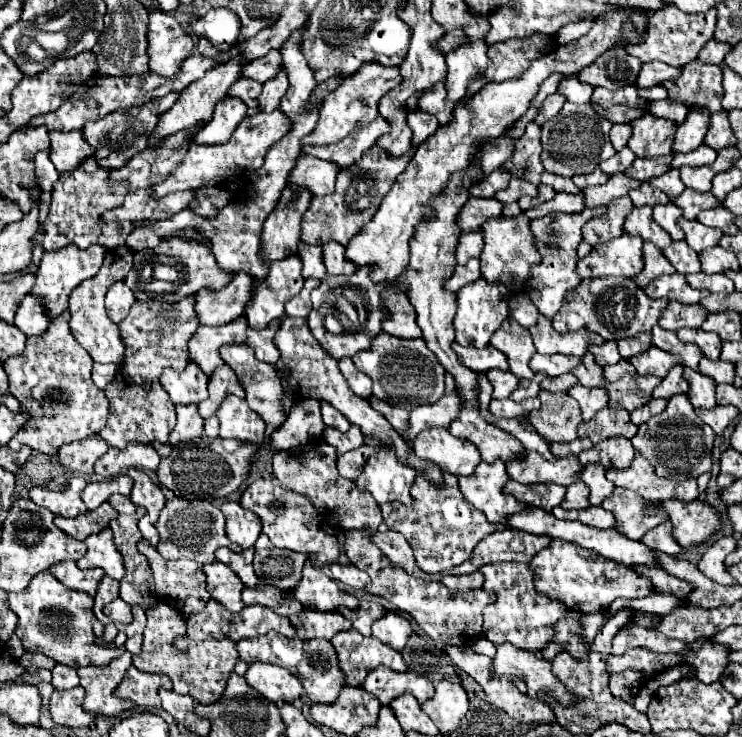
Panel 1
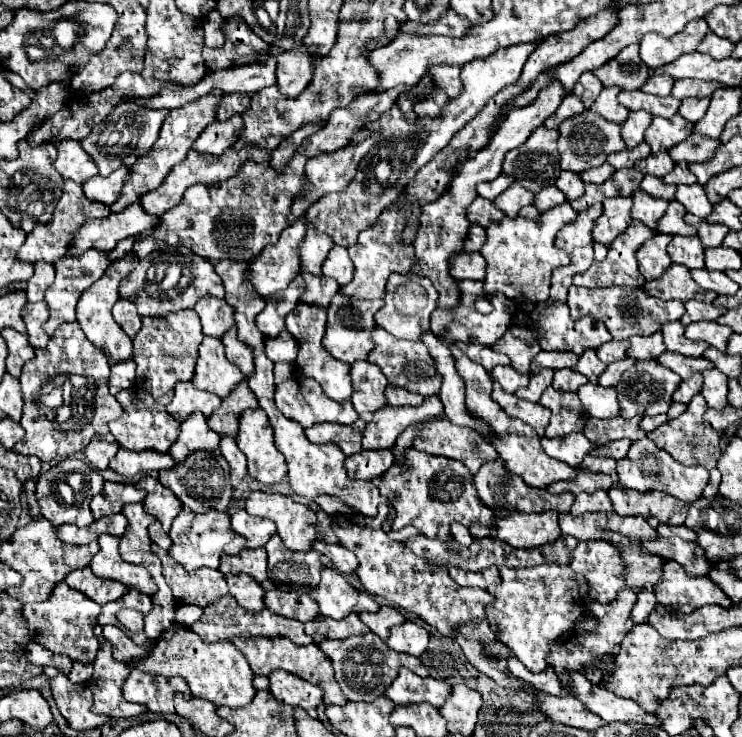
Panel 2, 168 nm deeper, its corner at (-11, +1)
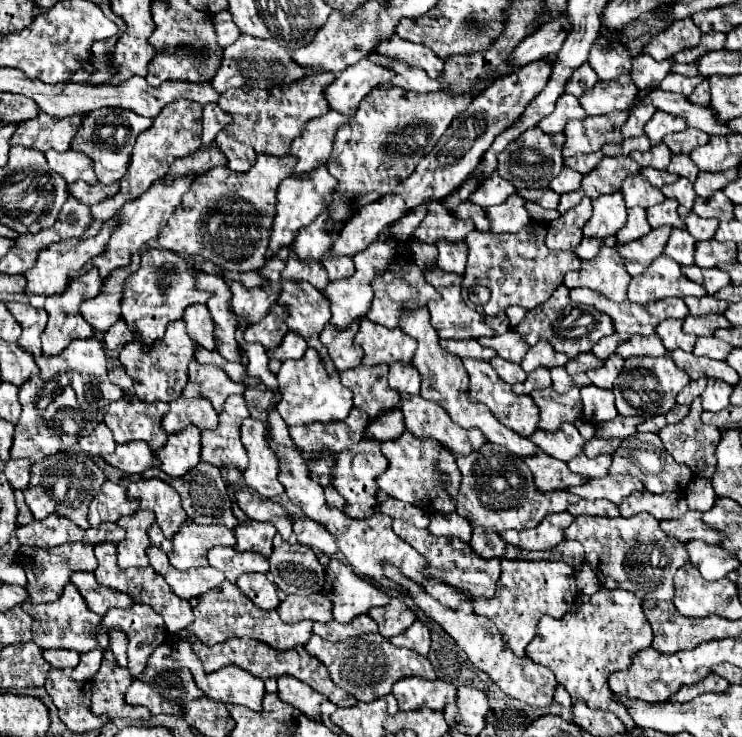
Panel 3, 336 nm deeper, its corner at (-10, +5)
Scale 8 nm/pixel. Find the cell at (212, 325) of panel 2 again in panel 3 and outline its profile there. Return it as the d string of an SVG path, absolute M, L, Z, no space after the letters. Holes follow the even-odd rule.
M192 305L184 311L182 321L186 323L188 337L202 345L204 349L216 349L214 345L214 321L210 317L210 311L204 305Z

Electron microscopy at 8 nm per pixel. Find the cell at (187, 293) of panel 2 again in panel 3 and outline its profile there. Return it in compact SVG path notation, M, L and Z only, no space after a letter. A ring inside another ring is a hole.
M150 249L148 253L142 255L142 265L138 273L134 273L130 281L126 281L126 293L122 299L122 317L138 325L144 345L158 343L164 337L168 323L178 321L186 307L206 303L210 299L210 293L202 293L196 289L194 277L196 267L180 255L158 249Z

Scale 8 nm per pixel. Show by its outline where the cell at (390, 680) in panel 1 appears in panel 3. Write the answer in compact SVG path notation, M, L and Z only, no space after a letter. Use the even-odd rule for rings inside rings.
M408 677L394 685L394 697L402 711L416 711L416 709L432 709L444 711L448 703L456 701L456 687L446 681L426 681Z

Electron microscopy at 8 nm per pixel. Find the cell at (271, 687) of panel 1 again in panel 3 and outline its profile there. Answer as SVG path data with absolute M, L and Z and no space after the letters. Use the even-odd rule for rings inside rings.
M294 677L278 679L278 697L314 721L320 719L320 705L326 701L326 697L314 693L306 683Z

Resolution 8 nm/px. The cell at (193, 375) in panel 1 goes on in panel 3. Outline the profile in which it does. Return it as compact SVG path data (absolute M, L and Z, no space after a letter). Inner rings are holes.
M178 397L170 403L170 411L162 419L162 429L172 435L184 431L188 425L204 429L216 429L218 415L214 409L210 409L208 401L186 401L184 397Z

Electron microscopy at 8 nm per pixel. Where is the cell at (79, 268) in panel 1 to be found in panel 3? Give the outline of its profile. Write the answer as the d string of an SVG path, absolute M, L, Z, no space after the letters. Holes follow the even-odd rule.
M90 269L90 273L78 277L78 281L74 281L74 285L70 285L70 289L66 289L64 293L54 295L54 297L46 297L46 311L48 311L50 319L48 319L46 331L42 333L42 355L46 355L46 357L58 355L70 345L70 341L74 341L74 339L90 339L94 335L92 327L84 321L84 317L80 313L80 303L84 299L96 297L98 293L100 293L98 271Z

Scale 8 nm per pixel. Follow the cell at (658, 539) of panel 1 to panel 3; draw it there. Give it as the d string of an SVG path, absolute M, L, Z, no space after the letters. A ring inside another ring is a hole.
M688 511L680 519L660 521L660 525L662 525L662 529L666 529L666 533L678 537L684 543L694 541L694 539L702 539L706 543L716 543L718 545L720 541L724 541L724 533L708 527L702 521L702 513L700 511Z

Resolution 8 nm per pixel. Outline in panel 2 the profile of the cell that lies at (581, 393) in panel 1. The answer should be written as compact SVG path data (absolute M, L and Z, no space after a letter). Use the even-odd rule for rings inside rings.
M587 383L579 387L577 395L591 417L603 419L603 417L619 415L619 399L613 387L601 387L601 385Z

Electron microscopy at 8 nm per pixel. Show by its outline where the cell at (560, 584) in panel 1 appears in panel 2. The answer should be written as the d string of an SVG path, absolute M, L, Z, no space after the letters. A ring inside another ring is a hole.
M579 541L569 567L575 573L575 579L579 583L579 595L583 597L585 603L601 603L607 605L609 601L615 599L615 595L625 589L625 563L621 557L621 551L613 547L607 541Z

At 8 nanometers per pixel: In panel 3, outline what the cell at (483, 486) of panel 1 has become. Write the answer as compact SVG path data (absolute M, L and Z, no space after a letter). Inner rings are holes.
M554 513L534 529L508 530L500 536L506 543L520 549L552 549L564 539L564 529L570 527L572 521L574 517L570 513Z

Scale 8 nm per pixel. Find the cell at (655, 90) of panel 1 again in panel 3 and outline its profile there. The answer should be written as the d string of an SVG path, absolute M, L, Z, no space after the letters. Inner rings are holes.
M640 53L638 57L632 59L632 69L630 75L636 83L638 89L646 87L658 87L660 81L668 75L670 71L670 61L654 61L652 57L646 57L646 53Z

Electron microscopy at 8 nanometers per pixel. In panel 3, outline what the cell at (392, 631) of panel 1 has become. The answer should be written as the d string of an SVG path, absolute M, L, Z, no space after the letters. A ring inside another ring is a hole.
M414 621L414 625L410 629L392 637L390 643L396 645L396 647L414 649L420 655L428 655L428 651L430 651L430 631L422 621Z

